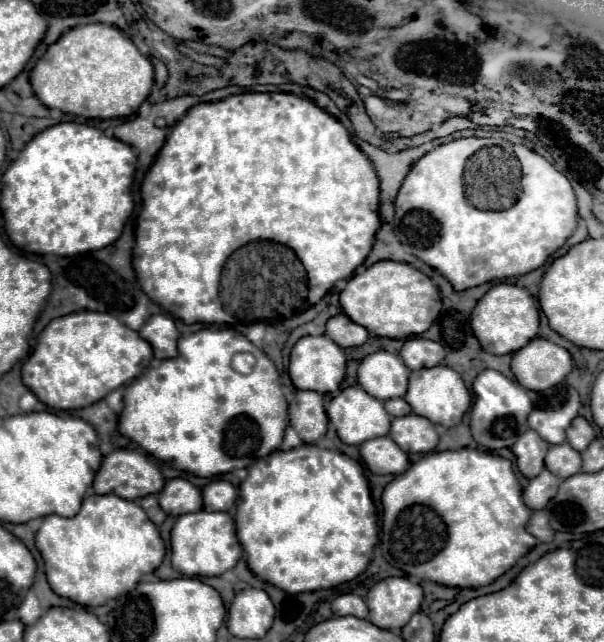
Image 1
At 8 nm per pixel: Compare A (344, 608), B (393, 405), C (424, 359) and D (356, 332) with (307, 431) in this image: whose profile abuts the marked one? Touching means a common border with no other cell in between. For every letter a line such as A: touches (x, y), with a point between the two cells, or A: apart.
A: apart
B: apart
C: apart
D: apart

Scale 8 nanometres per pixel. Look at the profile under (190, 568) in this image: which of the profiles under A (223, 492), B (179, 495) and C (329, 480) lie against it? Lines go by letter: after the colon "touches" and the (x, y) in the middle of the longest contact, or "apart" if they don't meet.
A: touches (216, 511)
B: touches (189, 512)
C: touches (239, 540)

